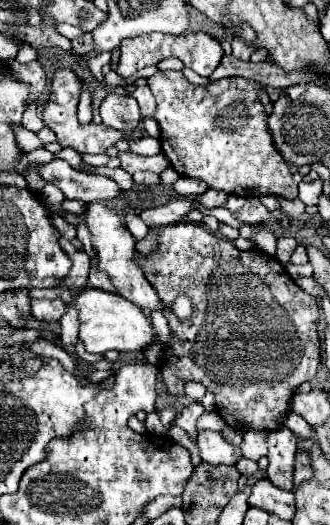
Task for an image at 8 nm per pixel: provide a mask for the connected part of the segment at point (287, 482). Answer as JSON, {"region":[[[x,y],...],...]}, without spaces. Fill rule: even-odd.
{"region":[[[282,427],[268,436],[268,480],[278,488],[292,488],[292,456],[296,454],[296,436],[288,436],[288,428]]]}

